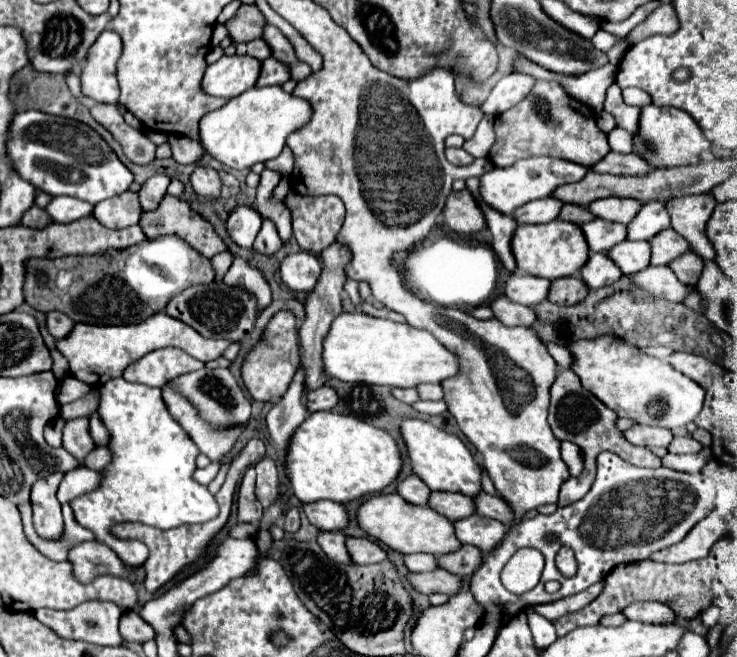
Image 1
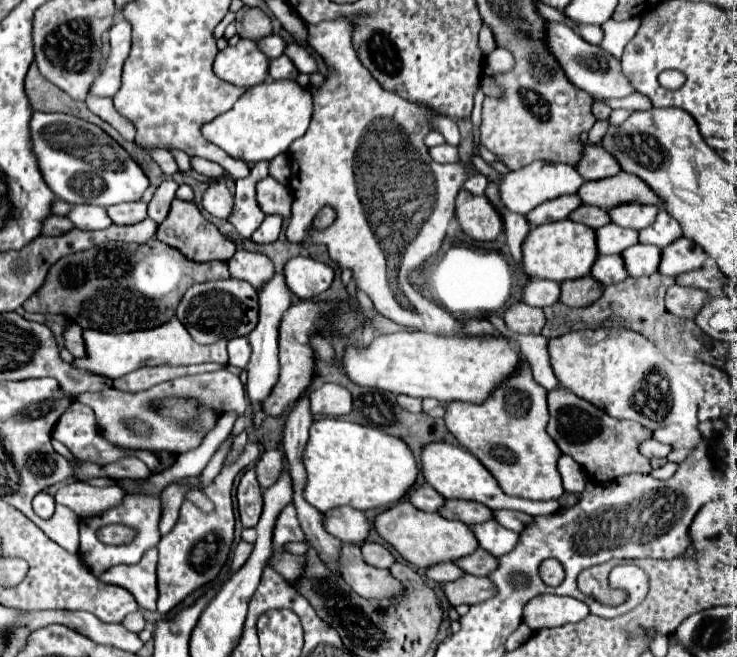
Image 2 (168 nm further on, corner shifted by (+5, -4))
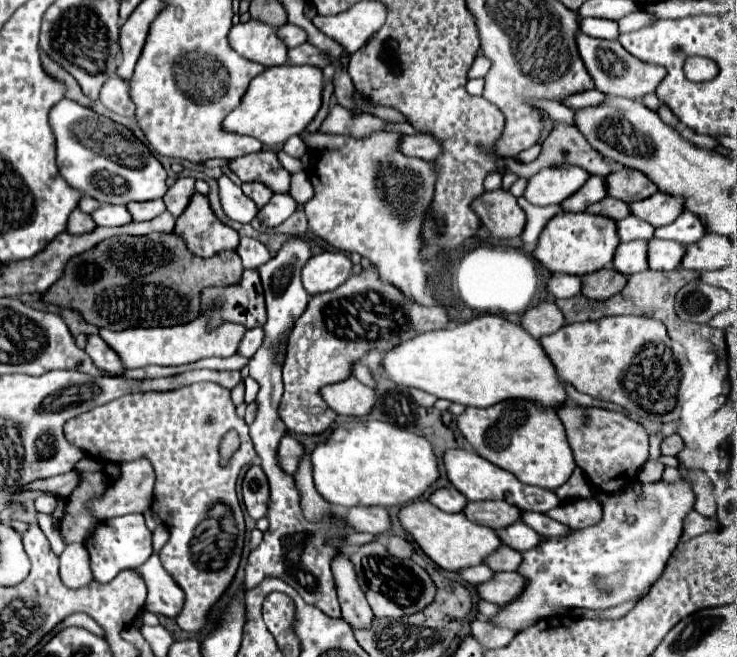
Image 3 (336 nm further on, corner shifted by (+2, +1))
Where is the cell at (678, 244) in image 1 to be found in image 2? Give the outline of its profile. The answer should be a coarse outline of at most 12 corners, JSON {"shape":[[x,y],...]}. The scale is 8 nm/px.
{"shape":[[683,238],[663,250],[659,272],[679,276],[701,268],[709,254]]}

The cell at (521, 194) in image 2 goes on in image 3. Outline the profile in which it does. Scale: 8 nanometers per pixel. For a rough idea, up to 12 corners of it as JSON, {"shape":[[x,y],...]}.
{"shape":[[552,165],[528,179],[524,197],[534,205],[562,203],[588,171]]}

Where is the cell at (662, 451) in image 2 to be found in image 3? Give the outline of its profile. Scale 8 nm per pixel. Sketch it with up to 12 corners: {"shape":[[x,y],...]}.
{"shape":[[680,435],[662,441],[662,455],[678,455],[684,449]]}

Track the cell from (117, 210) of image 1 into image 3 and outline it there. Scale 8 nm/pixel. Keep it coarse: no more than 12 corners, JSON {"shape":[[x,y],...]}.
{"shape":[[162,199],[128,203],[132,221],[150,221],[166,207]]}

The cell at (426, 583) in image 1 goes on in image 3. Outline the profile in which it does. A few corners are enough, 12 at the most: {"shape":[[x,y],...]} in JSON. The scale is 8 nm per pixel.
{"shape":[[494,573],[478,583],[478,597],[496,605],[524,587],[518,573]]}

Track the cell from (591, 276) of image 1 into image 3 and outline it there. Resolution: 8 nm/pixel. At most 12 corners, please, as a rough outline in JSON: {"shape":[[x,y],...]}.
{"shape":[[648,241],[616,247],[612,267],[622,275],[648,269]]}

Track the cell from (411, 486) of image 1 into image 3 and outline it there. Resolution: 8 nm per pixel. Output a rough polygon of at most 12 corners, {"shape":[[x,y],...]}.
{"shape":[[454,487],[432,491],[428,501],[446,513],[460,513],[468,503]]}

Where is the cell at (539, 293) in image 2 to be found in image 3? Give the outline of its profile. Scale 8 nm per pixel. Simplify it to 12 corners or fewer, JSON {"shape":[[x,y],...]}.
{"shape":[[554,273],[546,291],[550,299],[566,299],[580,293],[576,275]]}

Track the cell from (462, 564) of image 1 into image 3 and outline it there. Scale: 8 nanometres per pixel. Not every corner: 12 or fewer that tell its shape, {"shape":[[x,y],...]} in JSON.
{"shape":[[504,545],[484,565],[516,571],[522,555]]}

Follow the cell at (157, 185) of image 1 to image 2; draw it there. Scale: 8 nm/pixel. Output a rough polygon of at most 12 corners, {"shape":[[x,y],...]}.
{"shape":[[165,180],[149,202],[149,218],[167,218],[177,188],[175,180]]}

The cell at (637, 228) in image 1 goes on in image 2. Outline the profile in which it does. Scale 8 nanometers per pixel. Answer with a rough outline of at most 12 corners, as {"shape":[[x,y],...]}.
{"shape":[[665,210],[639,232],[639,242],[665,248],[683,236]]}

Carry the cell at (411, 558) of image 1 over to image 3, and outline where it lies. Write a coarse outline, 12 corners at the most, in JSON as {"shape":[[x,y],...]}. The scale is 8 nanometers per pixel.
{"shape":[[486,565],[464,567],[458,571],[466,583],[488,581],[494,575]]}

